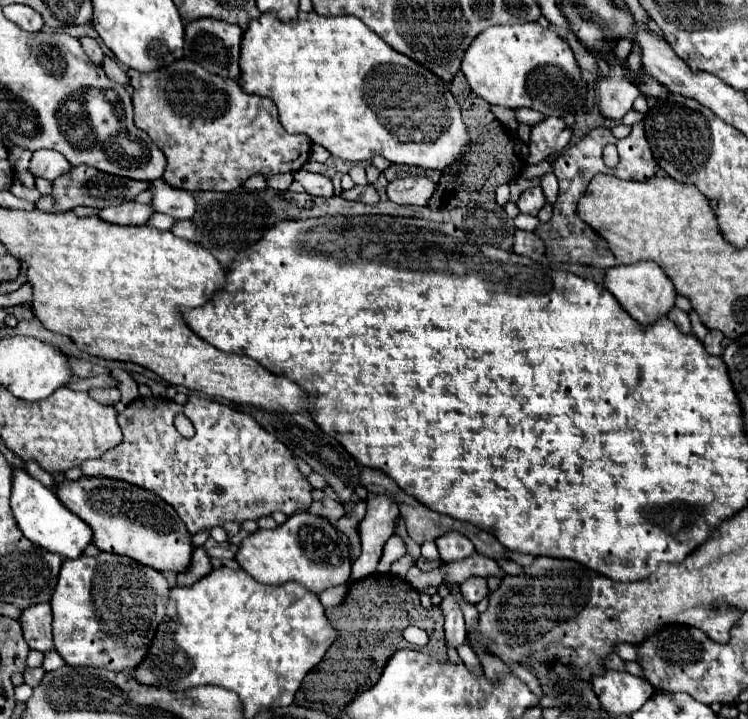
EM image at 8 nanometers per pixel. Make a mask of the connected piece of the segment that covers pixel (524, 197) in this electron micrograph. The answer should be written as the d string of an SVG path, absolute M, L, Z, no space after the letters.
M533 187L533 189L523 191L517 201L519 211L527 213L527 215L537 215L543 205L545 205L545 195L543 195L541 187Z

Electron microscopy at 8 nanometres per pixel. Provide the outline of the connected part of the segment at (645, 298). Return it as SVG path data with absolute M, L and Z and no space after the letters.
M639 261L633 265L617 265L607 269L605 287L615 295L619 305L641 325L653 325L659 317L669 315L675 307L675 289L671 279L653 261Z

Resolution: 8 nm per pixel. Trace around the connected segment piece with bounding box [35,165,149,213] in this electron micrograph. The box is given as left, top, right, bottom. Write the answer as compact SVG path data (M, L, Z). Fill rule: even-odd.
M79 165L79 167L73 167L73 175L69 171L69 173L61 175L61 177L57 177L53 181L51 195L41 195L41 199L35 203L35 207L45 211L45 213L71 211L71 209L75 209L79 205L103 209L103 207L125 203L125 201L133 201L135 195L139 195L147 187L149 187L149 183L145 183L145 181L133 181L133 179L125 179L125 177L117 177L117 175L97 171L93 167L87 167L87 165Z

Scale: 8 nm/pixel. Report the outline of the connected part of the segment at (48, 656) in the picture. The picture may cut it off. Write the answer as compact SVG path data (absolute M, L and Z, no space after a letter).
M51 649L51 651L45 653L45 659L43 659L43 669L45 671L55 671L55 669L59 669L63 665L65 665L65 661L61 659L61 655L55 649Z

